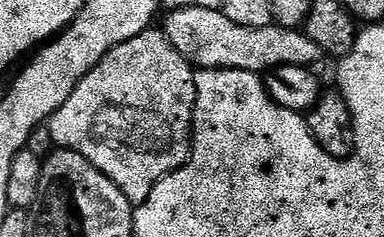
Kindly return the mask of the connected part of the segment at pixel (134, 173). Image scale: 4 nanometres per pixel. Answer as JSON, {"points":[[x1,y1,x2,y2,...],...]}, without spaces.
{"points":[[148,28,133,40,117,44,73,88,69,100,57,108,49,120,51,141,60,150,72,150,89,160,127,199,138,204,146,200,149,192,166,174,179,170,191,157,193,123,195,120,195,76,191,63,169,44,167,35,159,28]]}

